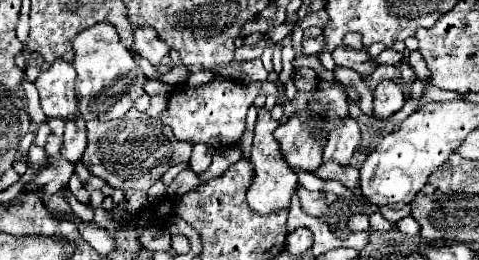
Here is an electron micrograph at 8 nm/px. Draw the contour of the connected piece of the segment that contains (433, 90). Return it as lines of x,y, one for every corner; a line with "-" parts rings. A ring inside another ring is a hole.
427,85
423,96
419,99
418,107
430,102
442,102
462,99
461,94
454,91
441,90
432,85

